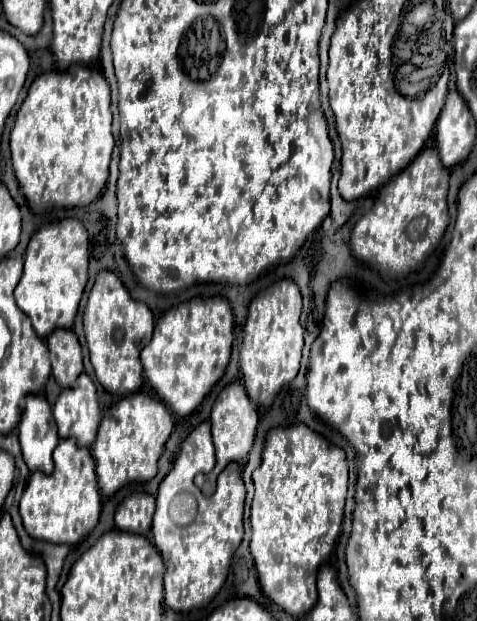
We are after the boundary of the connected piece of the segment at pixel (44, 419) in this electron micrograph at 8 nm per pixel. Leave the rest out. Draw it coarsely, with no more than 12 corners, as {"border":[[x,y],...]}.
{"border":[[29,395],[19,441],[29,471],[53,473],[59,443],[43,395]]}

